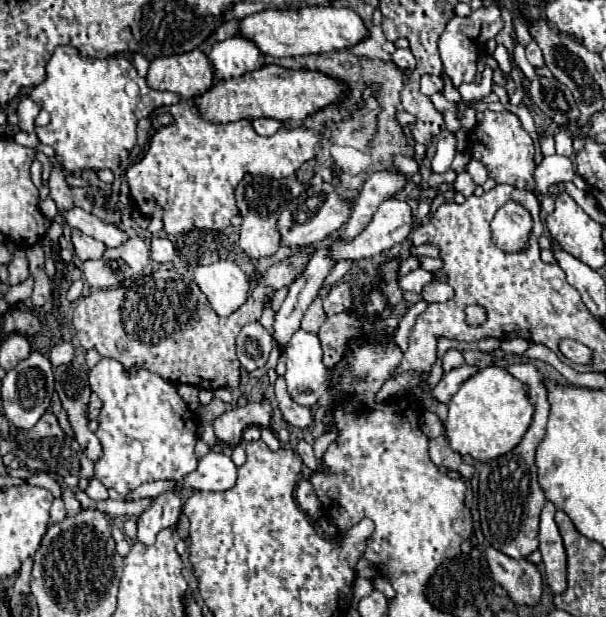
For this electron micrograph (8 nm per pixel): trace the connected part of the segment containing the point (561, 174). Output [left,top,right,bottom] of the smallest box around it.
[535,155,587,195]

